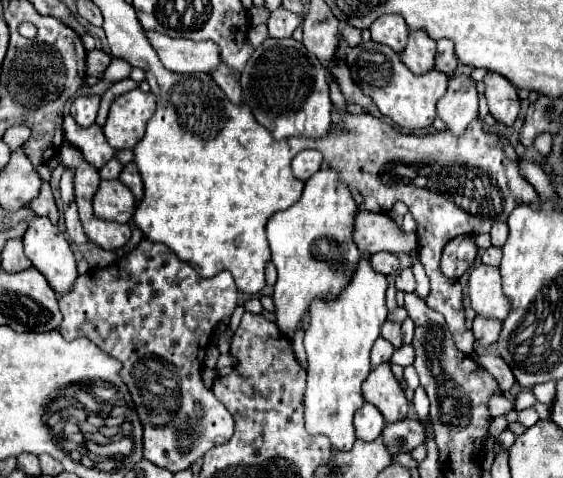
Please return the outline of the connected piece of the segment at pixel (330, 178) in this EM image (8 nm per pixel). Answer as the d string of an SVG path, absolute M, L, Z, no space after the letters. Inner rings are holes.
M319 169L313 177L305 181L303 195L301 199L285 209L275 213L269 223L267 223L267 239L271 245L271 255L273 255L273 265L277 267L279 279L275 283L275 315L277 315L277 325L281 333L287 337L293 337L297 331L297 325L303 315L307 315L307 309L315 297L337 297L339 291L349 283L353 269L357 267L361 253L353 241L353 229L355 229L355 215L357 215L357 203L347 187L347 183L341 179L341 175L335 169Z

